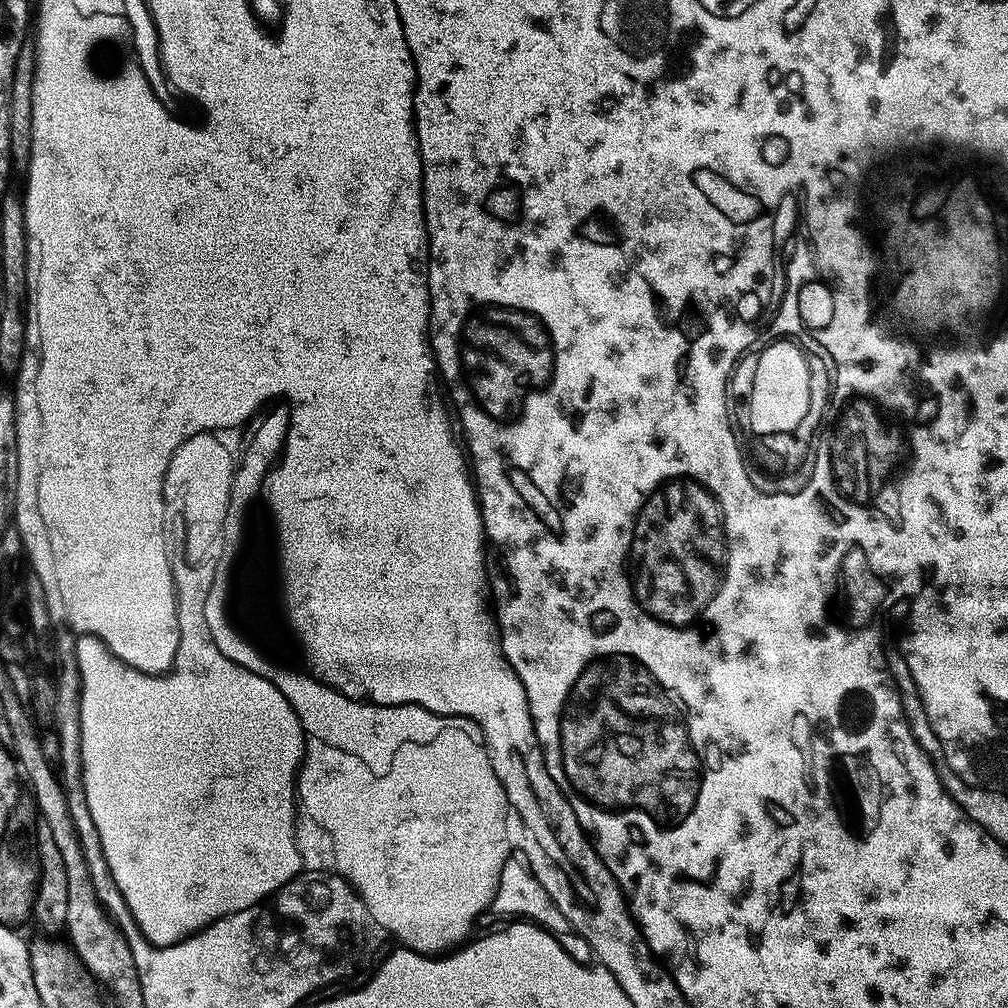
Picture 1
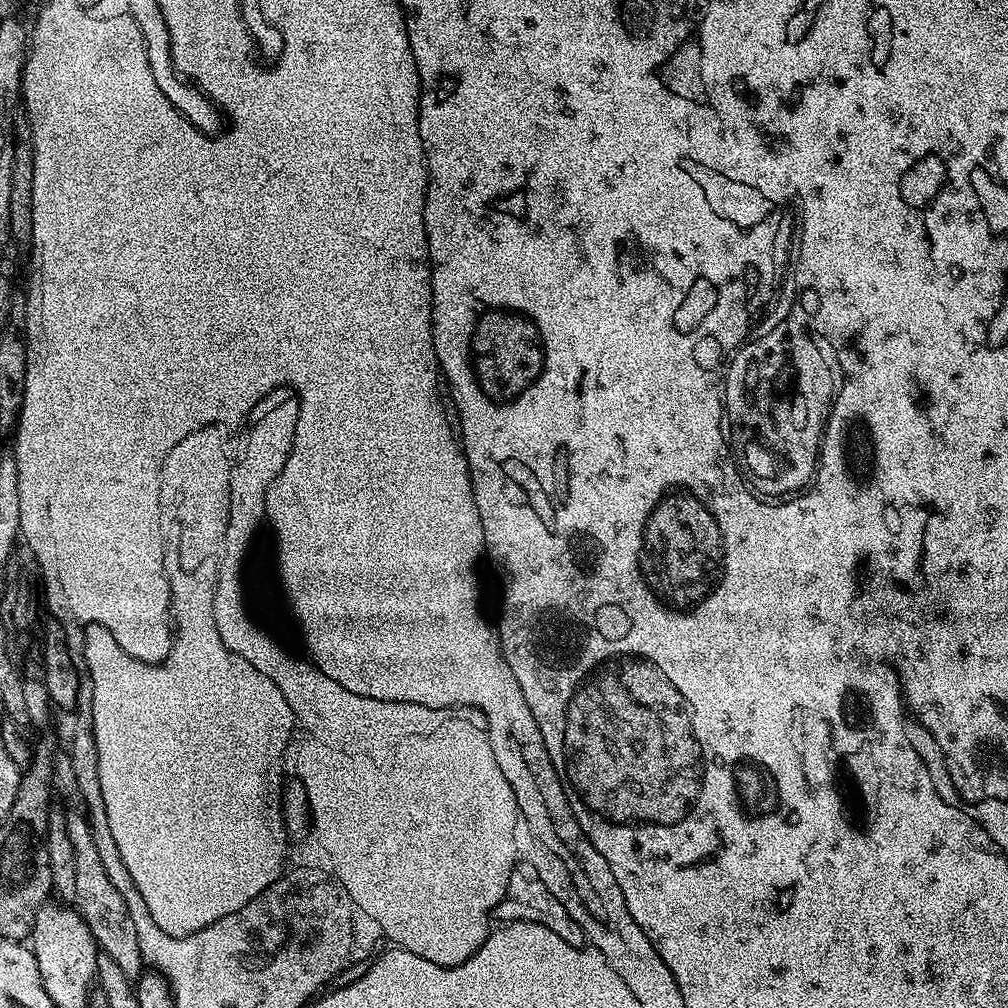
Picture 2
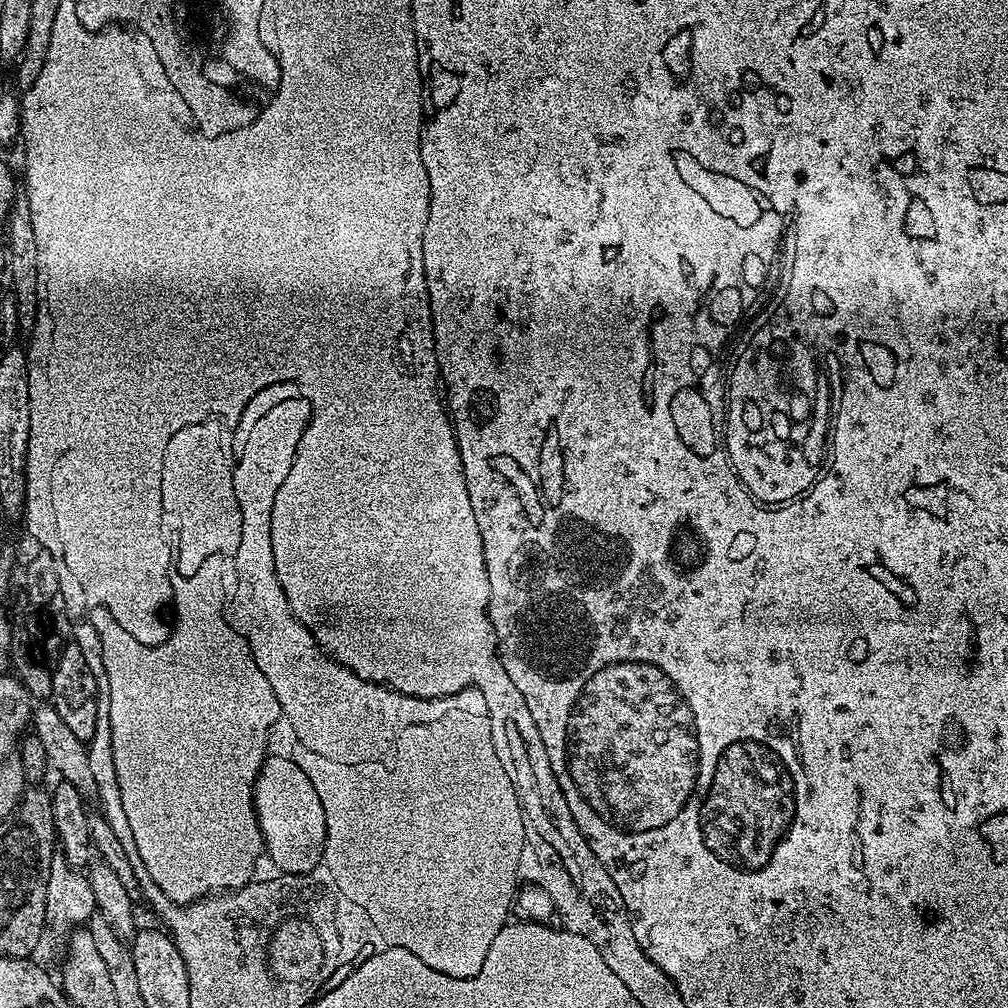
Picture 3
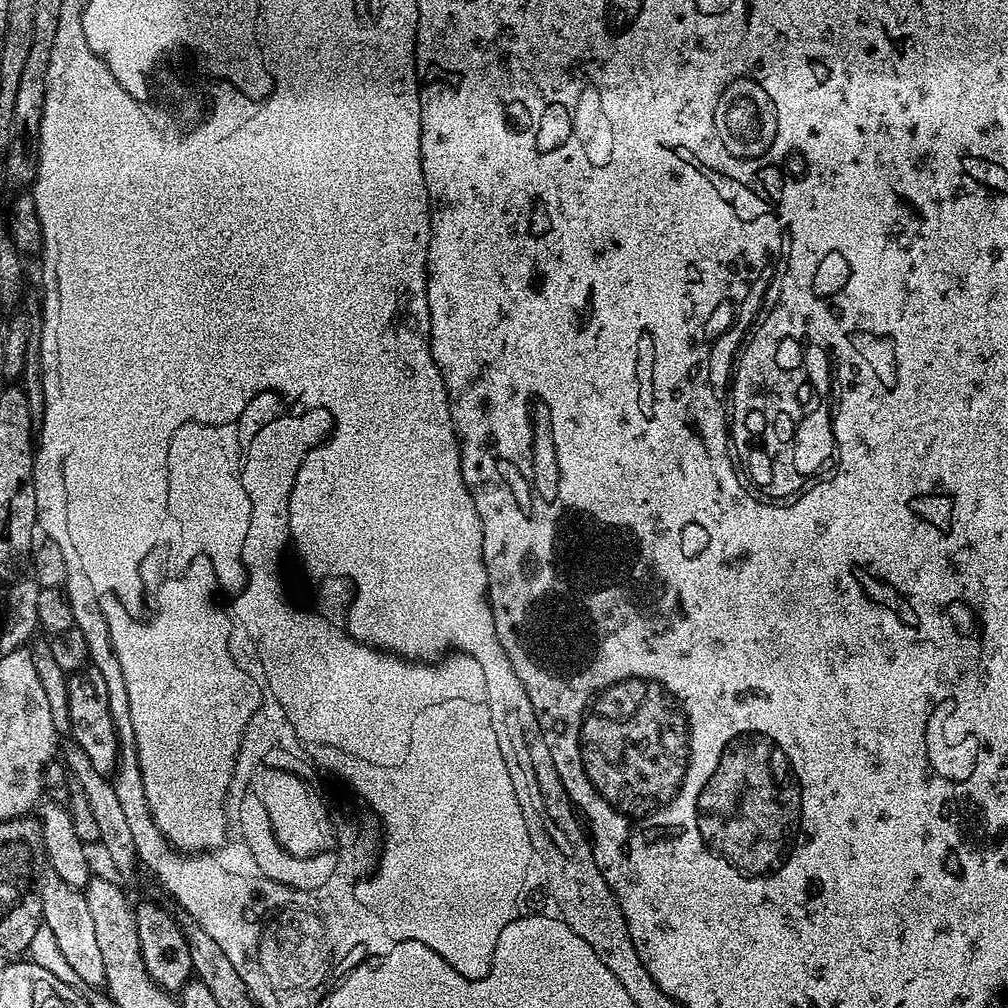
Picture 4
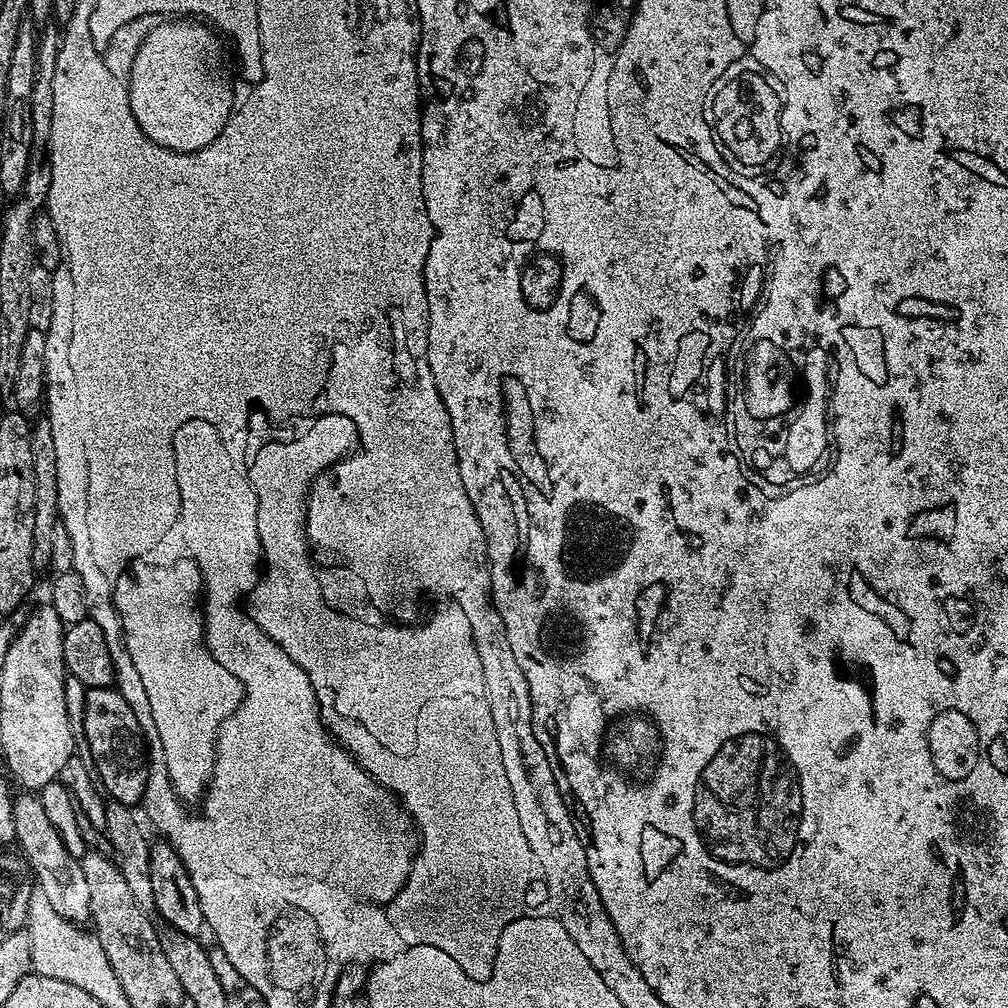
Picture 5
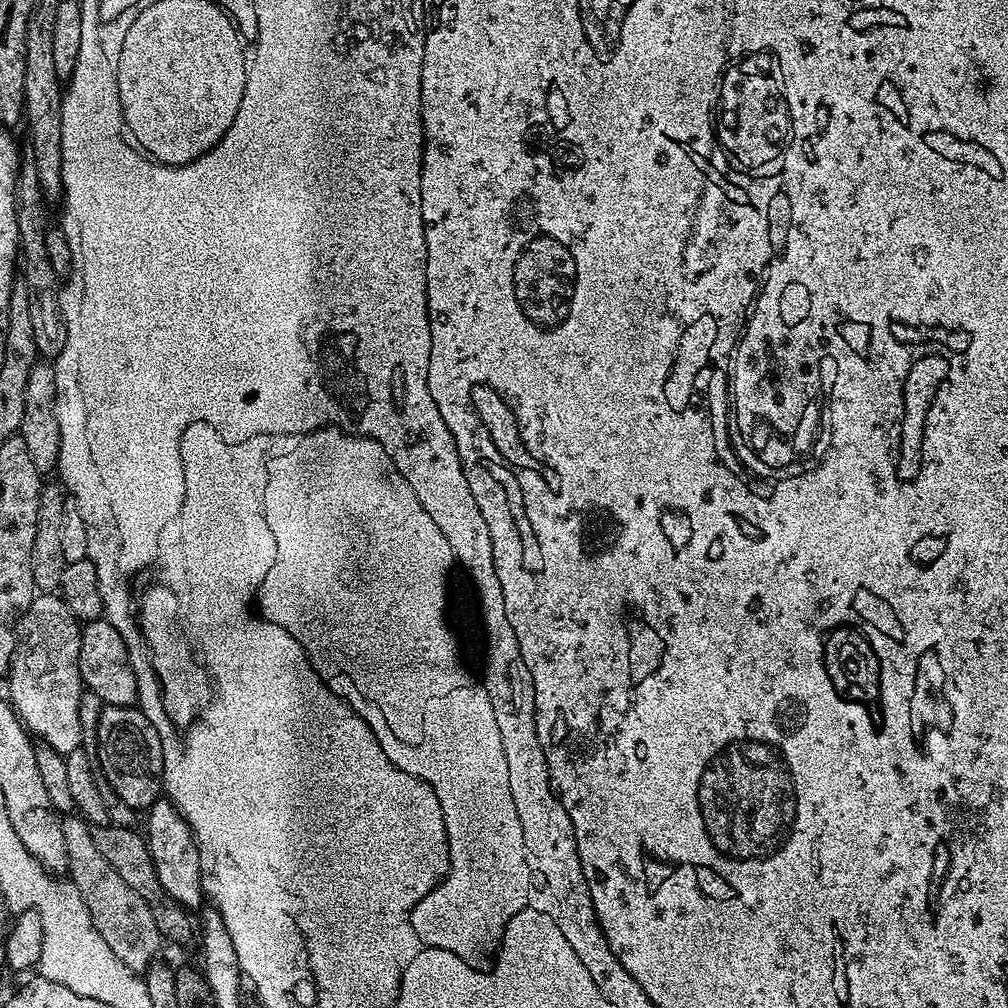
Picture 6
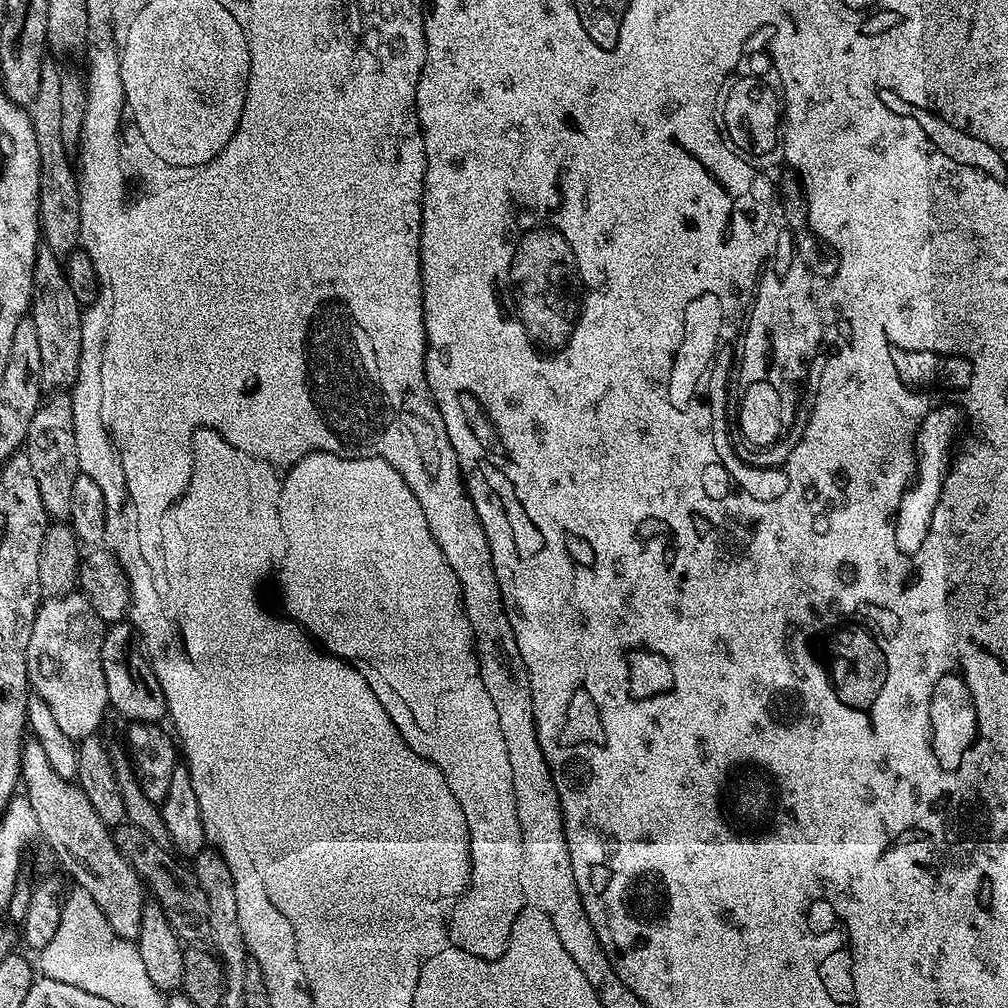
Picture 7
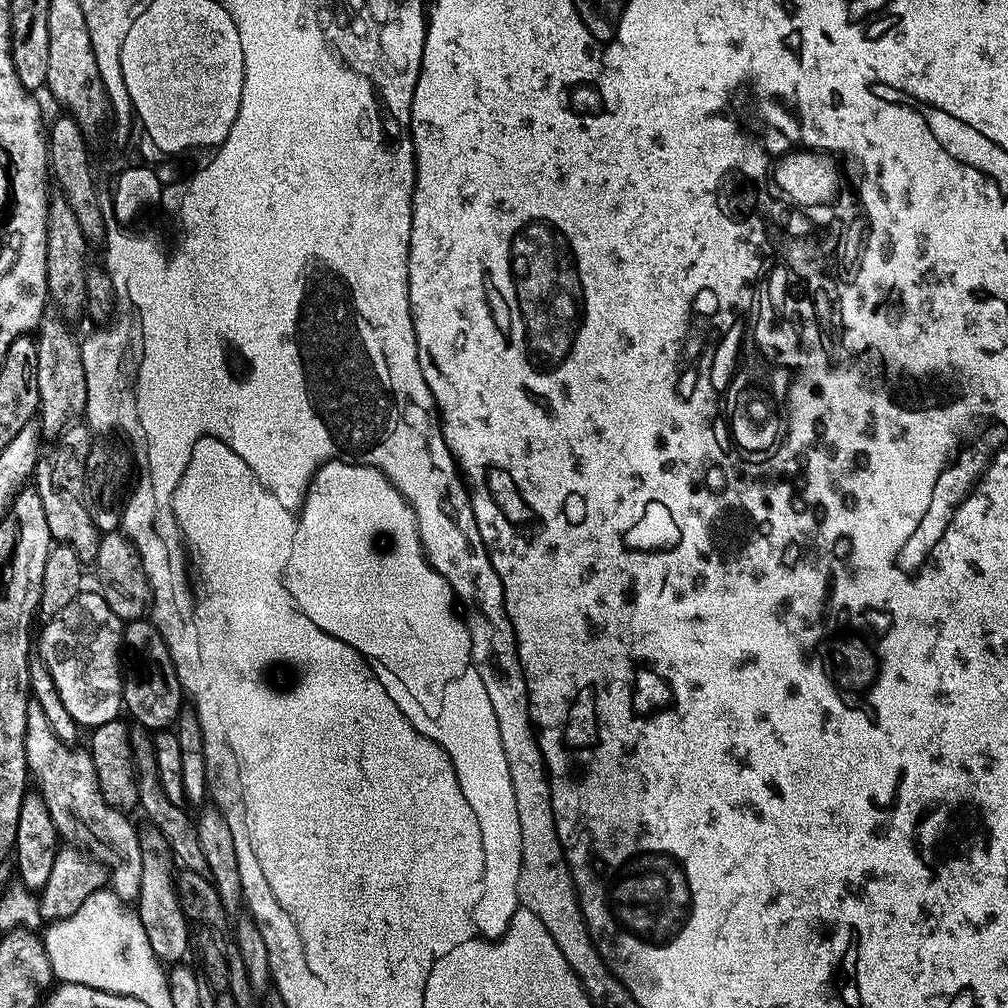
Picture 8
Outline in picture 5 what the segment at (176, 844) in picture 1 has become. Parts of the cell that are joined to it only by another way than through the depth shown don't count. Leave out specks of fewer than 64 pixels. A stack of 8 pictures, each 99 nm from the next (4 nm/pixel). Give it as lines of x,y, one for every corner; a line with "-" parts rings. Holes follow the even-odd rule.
176,564
176,568
147,568
138,566
132,577
120,584
116,597
120,601
118,614
121,624
128,631
128,649
131,661
140,668
142,687
152,700
152,713
160,724
160,736
164,736
164,749
168,751
168,768
172,768
172,780
184,796
196,796
200,785
212,766
212,735
216,724
241,701
236,679
202,647
202,626
196,617
196,591
200,585
197,567
192,564

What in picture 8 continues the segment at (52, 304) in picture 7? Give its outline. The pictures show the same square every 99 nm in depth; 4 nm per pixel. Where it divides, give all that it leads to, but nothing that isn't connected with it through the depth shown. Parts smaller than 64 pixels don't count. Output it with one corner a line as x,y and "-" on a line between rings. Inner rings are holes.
45,318
40,321
36,341
36,355
33,357
35,380
39,392
38,423
40,435
45,441
57,439
61,433
87,411
85,367
80,353
81,341
72,337
65,321
60,318
-
64,323
64,324
63,324

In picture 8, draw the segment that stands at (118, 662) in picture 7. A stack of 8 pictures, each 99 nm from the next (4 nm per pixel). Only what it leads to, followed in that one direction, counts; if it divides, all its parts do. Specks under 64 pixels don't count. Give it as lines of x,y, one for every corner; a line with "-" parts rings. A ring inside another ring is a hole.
141,618
127,621
124,625
123,647
132,657
126,660
126,675
124,677
124,703
123,707
129,712
135,723
151,730
168,730
175,725
182,703
182,689
180,679
174,670
174,662
170,658
170,650
164,641
165,633
157,630
151,619

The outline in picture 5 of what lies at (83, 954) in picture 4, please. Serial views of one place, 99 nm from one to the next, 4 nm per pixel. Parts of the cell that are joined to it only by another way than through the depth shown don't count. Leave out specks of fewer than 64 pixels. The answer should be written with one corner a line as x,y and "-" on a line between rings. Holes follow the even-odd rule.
20,795
12,801
15,843
24,859
28,861
28,867
39,892
46,894
50,906
54,906
54,910
58,910
62,918
77,926
87,925
92,919
90,890
86,883
86,874
82,874
80,860
72,856
70,850
66,850
58,830
54,830
50,818
46,818
46,810
42,810
39,795

